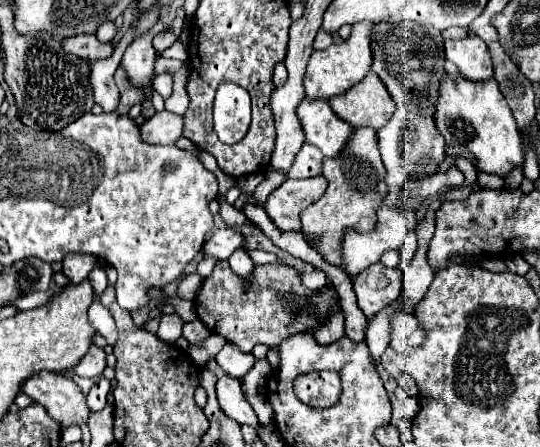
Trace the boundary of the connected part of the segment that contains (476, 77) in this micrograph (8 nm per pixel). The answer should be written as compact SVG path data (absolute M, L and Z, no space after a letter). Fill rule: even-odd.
M466 37L458 41L446 41L444 43L446 59L452 61L460 75L468 81L488 81L494 75L494 67L490 61L488 47L478 37Z

